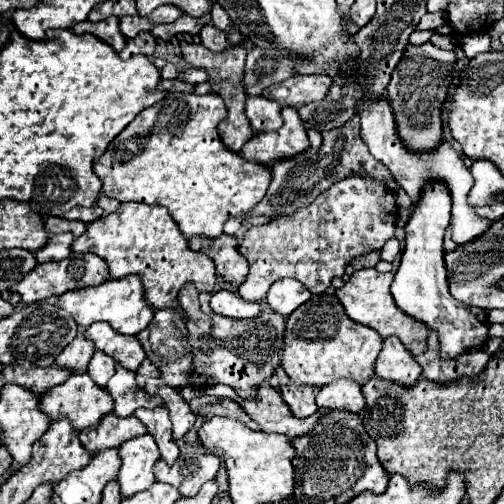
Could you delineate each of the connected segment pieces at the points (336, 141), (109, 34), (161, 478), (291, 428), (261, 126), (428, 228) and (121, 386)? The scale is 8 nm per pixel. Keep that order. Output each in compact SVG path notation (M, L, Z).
M358 116L348 120L342 128L326 130L320 148L310 146L308 150L304 150L304 152L300 152L296 156L278 160L272 166L272 182L270 182L270 188L268 188L266 196L248 214L228 220L226 226L224 226L224 232L234 236L240 230L242 218L250 218L250 216L264 214L270 220L278 218L278 216L290 216L298 208L310 206L318 196L322 196L326 192L326 188L330 188L332 184L336 184L338 180L344 180L348 176L366 176L370 180L376 180L378 184L386 184L386 180L392 176L390 170L370 154L366 142L362 140L362 136L360 136L360 118Z
M110 16L110 18L100 20L100 22L84 20L84 22L76 24L72 30L74 30L76 34L90 32L90 34L98 36L100 40L104 40L104 42L112 44L112 48L114 48L116 52L120 52L120 50L124 50L124 46L126 46L126 38L124 38L124 34L120 32L118 24L120 24L120 22L118 22L118 18L116 18L116 16Z
M182 454L172 466L162 458L154 466L158 482L168 482L182 492L182 496L194 496L200 486L214 480L220 468L220 458L214 454Z
M266 382L260 384L260 394L256 396L256 400L238 400L238 402L250 414L250 418L260 424L264 432L286 434L288 438L312 432L314 426L330 412L328 408L320 408L308 418L296 418L292 410L284 404L280 392Z
M248 96L246 116L256 132L278 130L282 126L280 104L272 98L266 98L266 96Z
M434 180L424 186L420 200L412 206L410 220L406 222L406 246L402 262L392 282L392 296L402 308L416 320L422 320L428 328L438 332L440 356L452 358L466 348L480 348L488 338L488 314L482 308L470 310L464 302L456 300L448 290L448 272L444 262L444 232L450 224L450 190L444 182Z
M116 364L116 374L108 380L106 390L114 398L114 414L116 416L132 416L136 408L156 408L162 404L160 396L148 394L144 388L136 384L136 372L126 370L122 364Z

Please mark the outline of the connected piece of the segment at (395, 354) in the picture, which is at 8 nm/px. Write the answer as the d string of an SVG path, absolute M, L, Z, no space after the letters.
M388 336L376 360L376 376L404 386L412 386L416 384L420 374L422 374L420 364L414 360L414 356L408 350L404 350L400 338Z

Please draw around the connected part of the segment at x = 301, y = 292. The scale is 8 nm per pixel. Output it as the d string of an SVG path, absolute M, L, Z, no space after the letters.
M282 278L276 280L268 294L266 294L266 302L270 304L272 310L276 310L282 316L292 314L300 304L304 304L312 294L308 292L308 288L304 288L304 284L300 284L298 280L292 278Z

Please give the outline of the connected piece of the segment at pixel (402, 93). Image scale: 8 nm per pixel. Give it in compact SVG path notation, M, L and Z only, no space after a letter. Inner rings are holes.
M424 42L418 46L408 44L400 62L396 64L392 80L388 84L386 100L392 106L398 136L408 152L432 152L444 142L442 106L452 86L456 60L456 50L442 50L432 42Z

